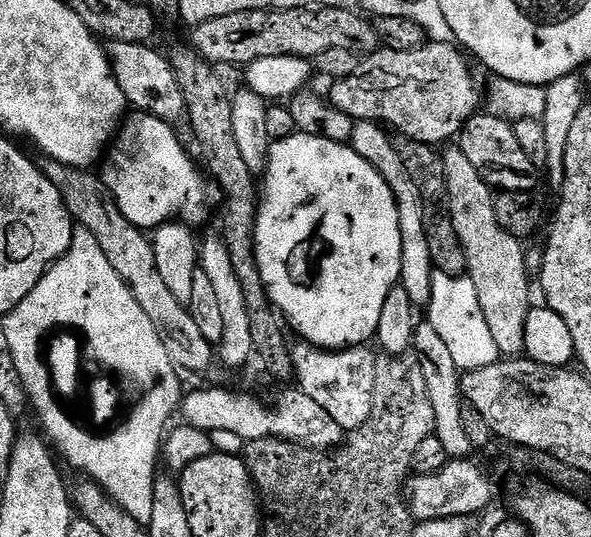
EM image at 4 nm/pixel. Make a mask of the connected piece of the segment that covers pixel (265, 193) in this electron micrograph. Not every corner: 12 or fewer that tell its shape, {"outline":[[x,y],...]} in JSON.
{"outline":[[275,140],[256,208],[303,342],[375,340],[402,273],[390,185],[348,143]]}

